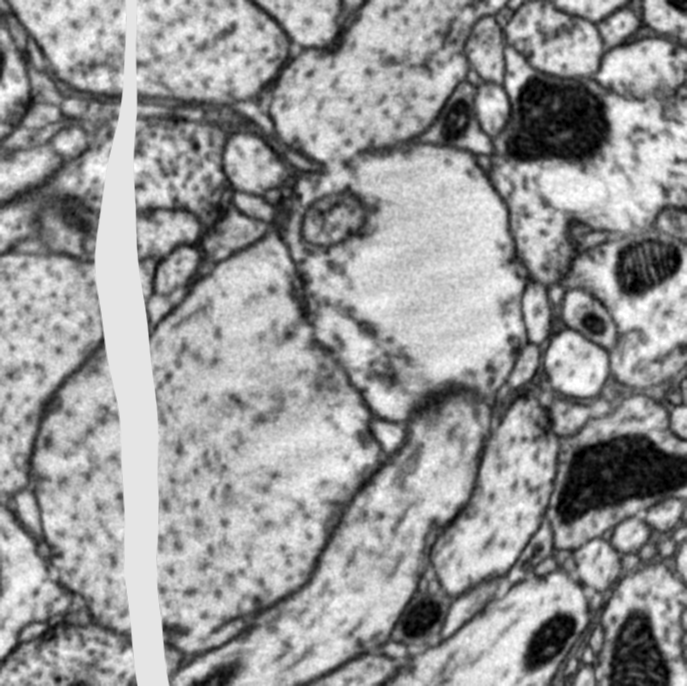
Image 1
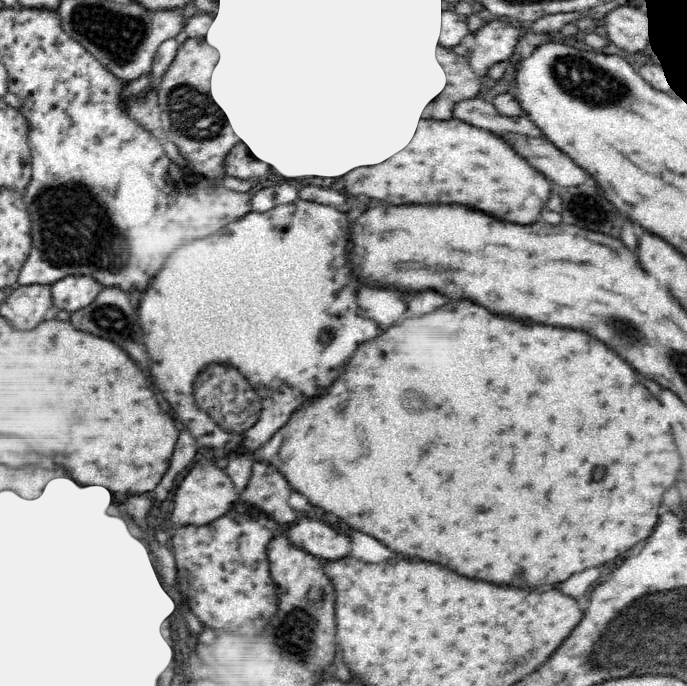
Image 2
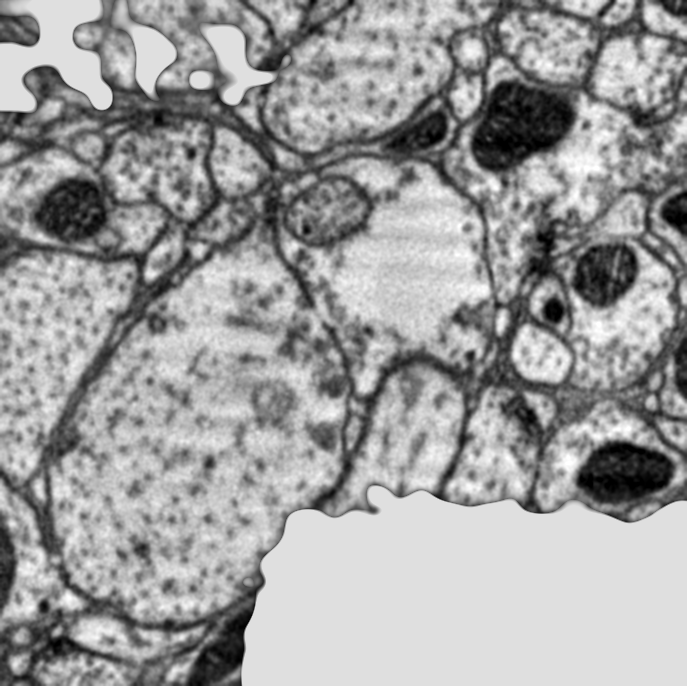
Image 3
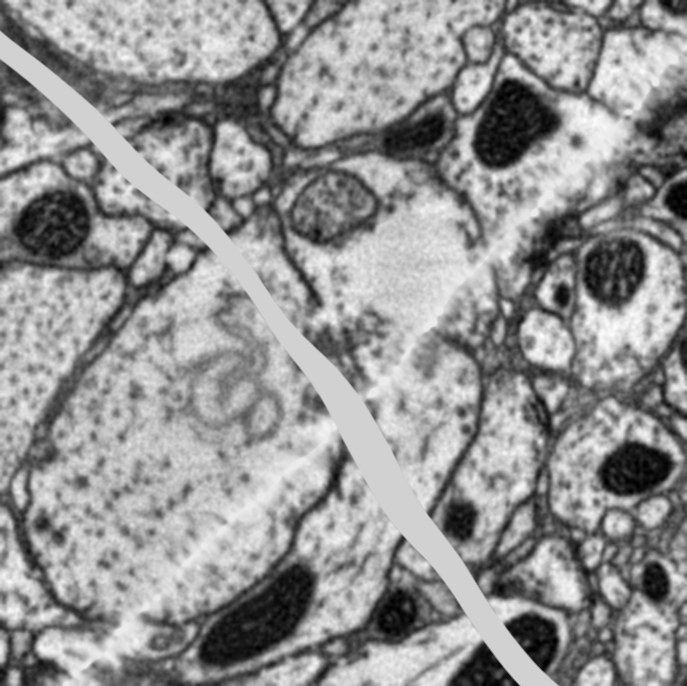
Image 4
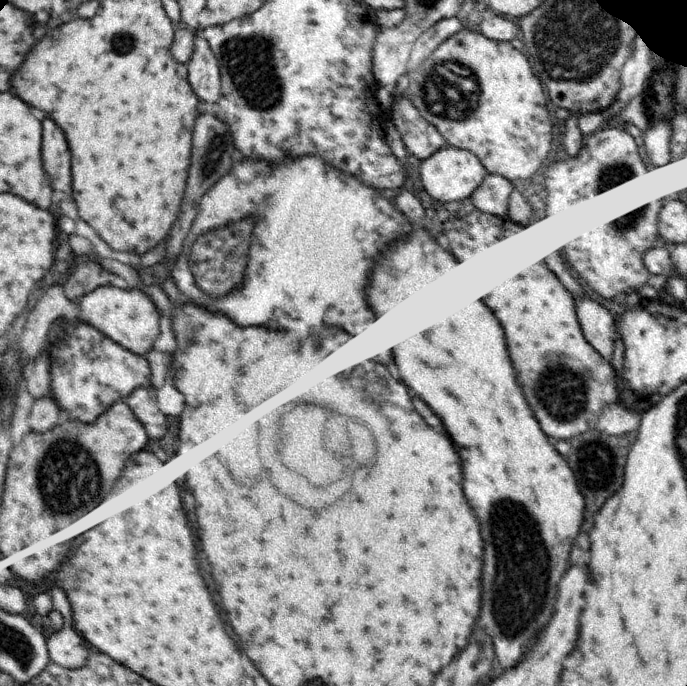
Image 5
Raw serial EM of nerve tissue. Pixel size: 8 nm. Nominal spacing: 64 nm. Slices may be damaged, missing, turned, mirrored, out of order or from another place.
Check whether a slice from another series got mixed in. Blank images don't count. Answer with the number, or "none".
none

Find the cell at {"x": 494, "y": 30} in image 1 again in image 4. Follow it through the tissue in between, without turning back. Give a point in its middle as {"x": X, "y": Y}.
{"x": 479, "y": 44}

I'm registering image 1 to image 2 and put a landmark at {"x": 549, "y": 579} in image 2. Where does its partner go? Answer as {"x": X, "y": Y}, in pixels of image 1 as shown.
{"x": 34, "y": 470}

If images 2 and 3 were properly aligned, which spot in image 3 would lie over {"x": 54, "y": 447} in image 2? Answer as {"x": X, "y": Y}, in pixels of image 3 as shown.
{"x": 329, "y": 36}

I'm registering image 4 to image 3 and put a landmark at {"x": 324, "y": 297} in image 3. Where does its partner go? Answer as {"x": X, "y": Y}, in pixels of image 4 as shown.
{"x": 325, "y": 297}

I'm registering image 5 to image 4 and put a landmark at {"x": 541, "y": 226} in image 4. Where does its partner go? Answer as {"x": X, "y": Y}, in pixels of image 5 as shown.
{"x": 367, "y": 115}

